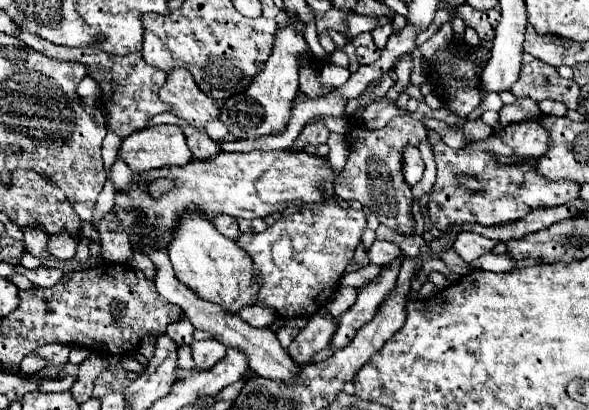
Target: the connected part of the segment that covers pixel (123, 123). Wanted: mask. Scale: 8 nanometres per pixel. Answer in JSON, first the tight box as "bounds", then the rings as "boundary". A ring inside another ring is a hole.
{"bounds":[16,28,166,138],"boundary":[[[18,28],[16,38],[22,40],[26,46],[30,46],[30,48],[42,52],[42,54],[48,54],[52,58],[84,62],[90,68],[88,76],[92,76],[100,84],[100,88],[102,88],[102,92],[100,92],[100,104],[102,104],[102,110],[110,118],[108,120],[108,128],[114,130],[122,138],[128,136],[128,134],[132,134],[134,130],[144,128],[146,122],[152,116],[164,112],[164,104],[158,98],[158,90],[164,84],[166,74],[162,70],[156,70],[154,66],[148,66],[144,62],[144,58],[142,58],[140,52],[118,56],[118,54],[104,52],[100,46],[84,46],[84,48],[58,46],[58,44],[46,42],[44,38],[36,38],[36,34],[32,34],[32,32],[24,30],[24,28]]]}

